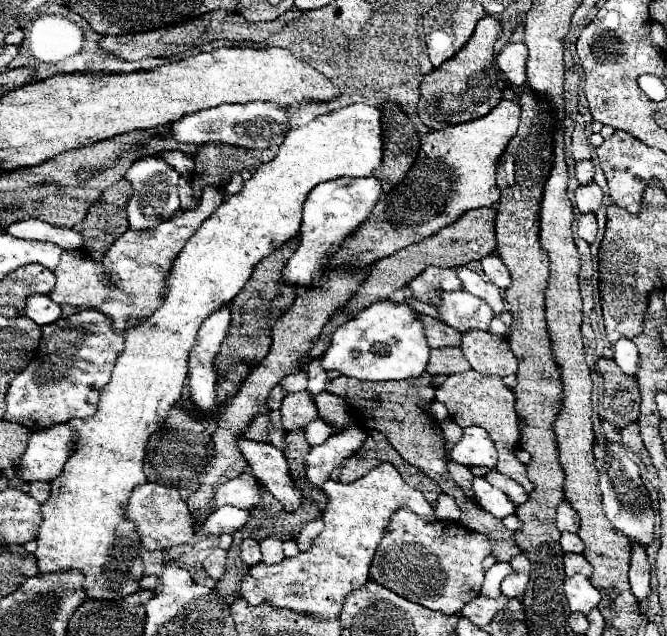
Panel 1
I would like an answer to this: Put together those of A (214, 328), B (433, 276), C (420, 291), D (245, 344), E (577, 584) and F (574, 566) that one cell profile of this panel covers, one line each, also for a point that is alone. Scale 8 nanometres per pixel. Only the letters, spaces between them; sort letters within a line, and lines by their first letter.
A
B C
D
E
F

